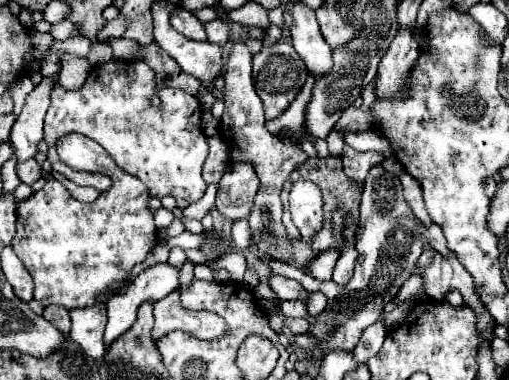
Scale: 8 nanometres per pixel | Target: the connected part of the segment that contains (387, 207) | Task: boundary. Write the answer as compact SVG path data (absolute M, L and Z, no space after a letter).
M373 166L367 174L363 194L361 194L361 206L359 206L359 230L357 230L357 264L355 264L355 274L345 286L337 286L333 282L321 282L305 272L290 266L281 261L271 258L269 254L259 252L255 242L251 239L249 250L258 259L263 261L273 273L297 280L303 284L305 290L319 290L325 292L327 296L327 306L319 314L319 318L313 322L311 334L321 338L323 344L321 348L311 350L311 360L321 362L321 354L329 350L329 346L345 346L345 350L353 350L355 344L359 342L361 332L375 324L381 314L385 304L397 294L401 284L413 274L415 262L421 256L421 246L423 242L433 242L433 248L447 256L451 250L447 248L443 230L437 228L435 224L431 228L423 228L411 210L407 208L401 192L401 184L393 172L385 172L381 166Z

